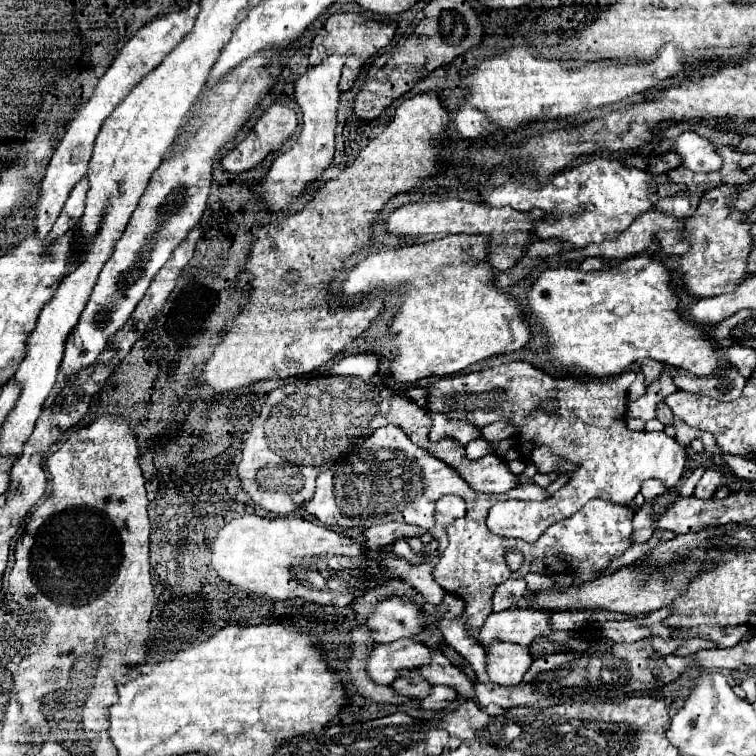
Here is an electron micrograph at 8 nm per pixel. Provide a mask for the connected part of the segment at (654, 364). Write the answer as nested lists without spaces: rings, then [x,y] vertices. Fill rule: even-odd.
[[[643,360],[641,372],[643,372],[643,376],[645,376],[645,384],[649,386],[651,382],[655,382],[655,380],[661,376],[663,366],[661,366],[661,362],[657,362],[657,360]]]

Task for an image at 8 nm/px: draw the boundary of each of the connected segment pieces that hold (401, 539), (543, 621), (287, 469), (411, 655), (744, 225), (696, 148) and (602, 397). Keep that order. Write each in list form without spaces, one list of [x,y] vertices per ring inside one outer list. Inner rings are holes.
[[[387,522],[387,524],[379,524],[379,526],[371,526],[363,532],[365,540],[365,554],[371,560],[377,560],[381,566],[393,570],[403,582],[407,582],[411,588],[415,588],[427,604],[431,606],[439,606],[445,598],[445,590],[441,590],[441,586],[433,580],[433,566],[439,562],[443,550],[447,548],[447,536],[445,536],[445,528],[443,526],[435,526],[431,530],[421,530],[417,526],[407,526],[407,524],[397,524],[397,522]],[[427,534],[427,546],[431,544],[431,550],[425,554],[425,544],[421,542],[421,538]]]
[[[515,608],[491,614],[479,630],[477,642],[487,648],[491,642],[515,642],[529,646],[537,636],[551,632],[547,626],[551,612],[537,612],[533,608]]]
[[[353,354],[343,358],[341,362],[331,364],[329,374],[303,376],[301,380],[285,384],[269,394],[269,400],[261,416],[257,416],[257,424],[253,424],[253,432],[249,432],[241,454],[241,462],[237,468],[241,488],[263,510],[277,516],[289,514],[303,506],[309,496],[313,496],[315,478],[319,472],[335,464],[341,454],[353,448],[353,444],[359,444],[361,440],[371,436],[375,428],[381,428],[383,424],[399,426],[431,456],[457,470],[457,474],[465,478],[469,488],[477,492],[507,492],[519,482],[517,476],[507,470],[505,460],[499,460],[493,454],[487,454],[485,458],[473,462],[465,458],[465,448],[453,440],[425,440],[431,428],[431,416],[413,400],[385,388],[377,374],[375,354]]]
[[[403,638],[389,644],[375,644],[365,660],[365,672],[375,684],[389,686],[397,678],[397,668],[419,668],[429,664],[429,648]]]
[[[721,186],[705,192],[699,208],[693,216],[685,218],[683,234],[679,240],[689,244],[689,250],[677,260],[677,276],[685,282],[691,296],[709,298],[733,292],[745,276],[747,256],[751,250],[751,236],[747,214],[731,210],[731,202],[737,198],[737,186]]]
[[[683,132],[673,142],[673,152],[679,156],[681,166],[693,172],[713,172],[721,168],[721,158],[713,152],[715,144],[697,136],[695,132]]]
[[[507,362],[479,372],[443,376],[441,386],[427,388],[427,396],[425,400],[421,400],[421,406],[431,414],[441,412],[449,420],[465,420],[479,430],[497,420],[513,422],[513,426],[517,428],[515,436],[523,460],[531,460],[537,466],[539,474],[557,474],[569,478],[569,482],[563,488],[559,488],[551,498],[544,501],[505,500],[491,506],[487,516],[487,528],[493,534],[533,542],[541,536],[541,532],[545,532],[545,528],[549,528],[549,524],[563,520],[565,516],[571,516],[593,498],[603,498],[619,506],[631,506],[645,480],[659,480],[669,490],[681,480],[687,456],[685,448],[679,446],[675,438],[669,438],[665,432],[633,432],[627,428],[625,404],[627,390],[633,384],[633,380],[635,372],[625,372],[613,376],[611,380],[553,378],[527,362]]]

